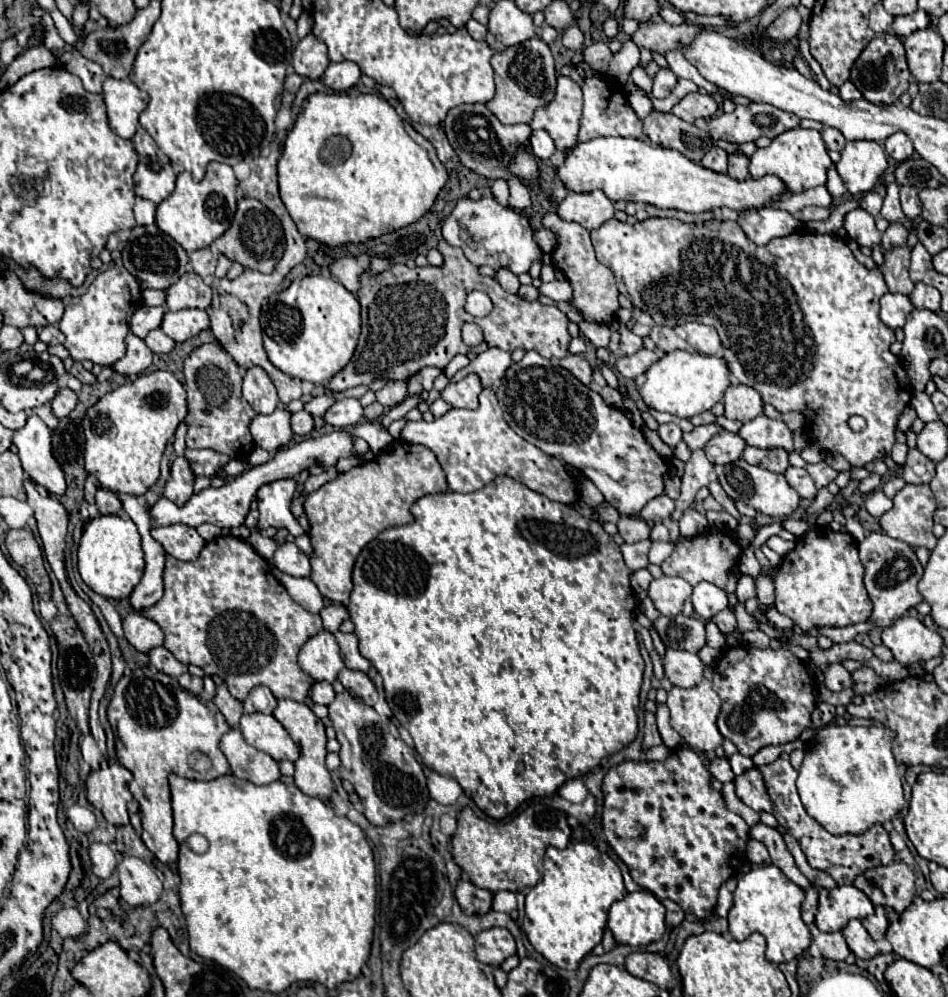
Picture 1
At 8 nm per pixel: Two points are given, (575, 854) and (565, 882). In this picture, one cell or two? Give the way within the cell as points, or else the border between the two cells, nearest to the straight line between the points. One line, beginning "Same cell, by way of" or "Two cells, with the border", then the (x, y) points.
Same cell, by way of (577, 870)

